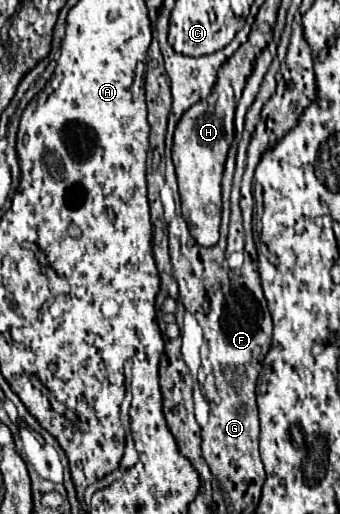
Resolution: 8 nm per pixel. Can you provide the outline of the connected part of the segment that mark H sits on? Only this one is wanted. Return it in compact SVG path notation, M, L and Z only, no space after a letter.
M237 51L219 69L217 83L211 97L201 99L183 113L173 135L173 165L181 195L181 213L187 227L199 245L211 247L219 241L221 225L221 175L227 157L227 149L233 141L233 115L242 95L247 77L253 69L253 57L245 57Z

